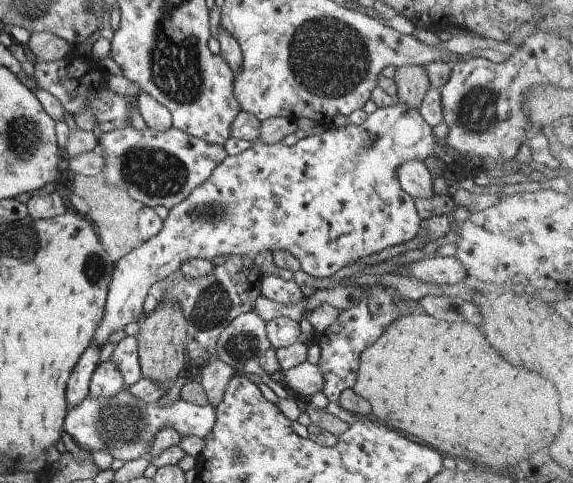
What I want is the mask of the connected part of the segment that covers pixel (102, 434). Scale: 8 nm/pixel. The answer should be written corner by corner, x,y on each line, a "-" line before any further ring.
124,384
124,387
122,387
115,395
108,398
96,398
88,394
80,404
73,406
67,411
63,430
68,441
75,441
82,450
85,449
88,452
94,450
108,450
108,454
112,454
112,458
118,458
119,462
123,464
125,462
132,462
134,459
141,458
144,455
146,456
147,445
149,445
150,442
153,442
155,436
163,428
173,428
181,438
205,438
214,428
217,412
216,407
212,406
210,403
207,403
206,405
195,405
180,398
161,407
157,402
144,402
141,398
133,395
127,388
128,386

